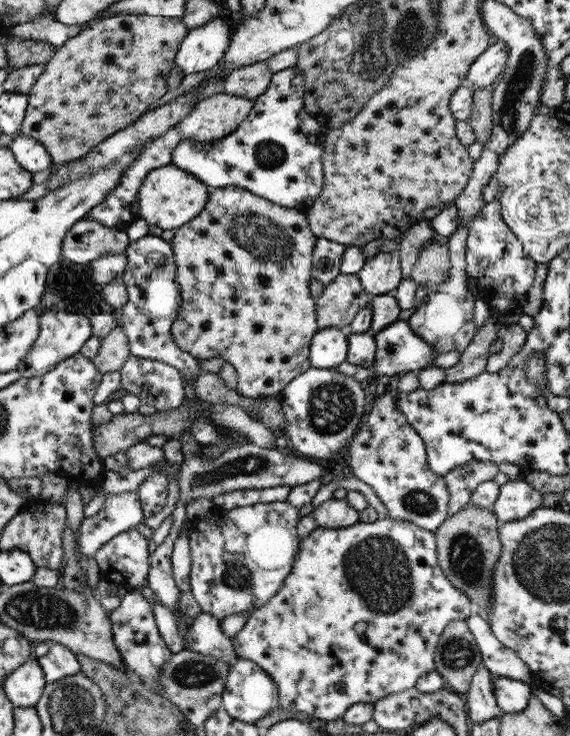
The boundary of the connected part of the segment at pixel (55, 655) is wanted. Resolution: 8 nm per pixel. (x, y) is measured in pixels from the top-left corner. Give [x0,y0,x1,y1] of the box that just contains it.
[36,643,82,683]

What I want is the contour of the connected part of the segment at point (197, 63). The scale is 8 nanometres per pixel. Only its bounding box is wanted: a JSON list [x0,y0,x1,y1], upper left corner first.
[176,14,230,74]

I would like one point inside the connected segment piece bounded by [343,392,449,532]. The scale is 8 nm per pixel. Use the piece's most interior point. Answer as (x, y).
(386, 453)

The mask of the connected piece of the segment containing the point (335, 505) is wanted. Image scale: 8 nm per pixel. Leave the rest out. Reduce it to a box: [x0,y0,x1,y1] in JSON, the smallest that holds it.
[312,497,359,527]

